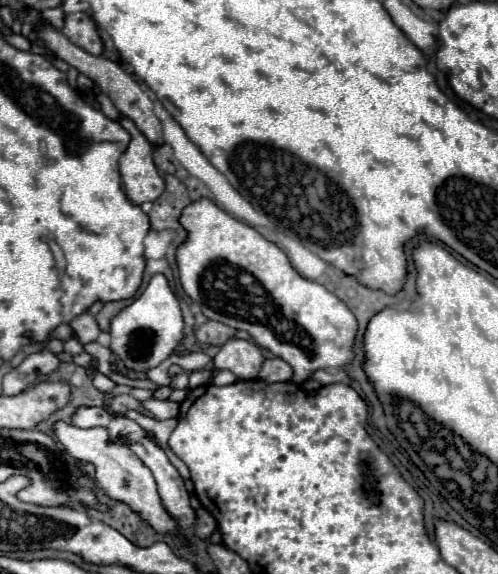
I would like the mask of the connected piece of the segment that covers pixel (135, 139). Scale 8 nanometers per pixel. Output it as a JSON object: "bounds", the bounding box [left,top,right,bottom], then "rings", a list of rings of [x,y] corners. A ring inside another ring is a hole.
{"bounds":[118,115,164,205],"rings":[[[120,115],[118,121],[132,137],[126,153],[120,157],[120,175],[124,191],[128,199],[136,205],[144,201],[154,201],[164,191],[164,179],[160,177],[152,161],[154,147],[148,143],[148,139],[144,139],[142,131],[136,127],[136,123],[132,123],[132,119]]]}

